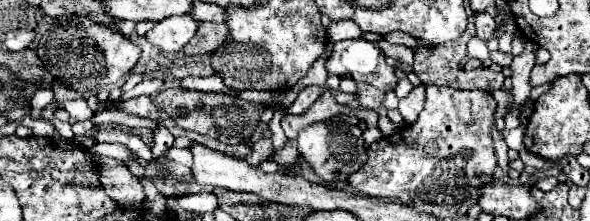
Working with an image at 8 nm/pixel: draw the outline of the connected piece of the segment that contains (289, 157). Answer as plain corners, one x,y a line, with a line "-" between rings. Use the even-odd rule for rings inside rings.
287,140
285,148
279,150
277,154
273,154
273,160
275,160
281,168
287,168
289,174
295,174
293,164
297,164
297,156
299,156
299,152
297,152
297,148
295,148
295,142
293,142
293,140

